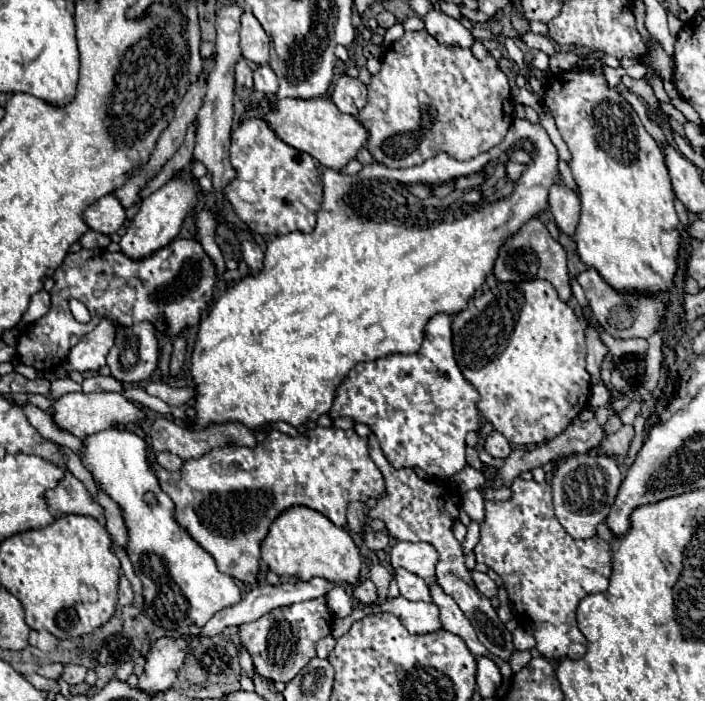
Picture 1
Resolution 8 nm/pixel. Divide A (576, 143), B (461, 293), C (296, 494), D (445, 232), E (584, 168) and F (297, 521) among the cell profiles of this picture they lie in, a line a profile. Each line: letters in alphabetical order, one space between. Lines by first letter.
A E
B D
C
F

